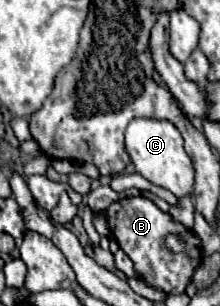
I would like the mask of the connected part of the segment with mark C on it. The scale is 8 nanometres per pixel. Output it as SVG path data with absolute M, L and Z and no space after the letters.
M134 118L126 128L126 150L136 166L136 172L154 186L170 190L176 198L194 192L194 166L184 150L184 140L178 128L166 120Z

